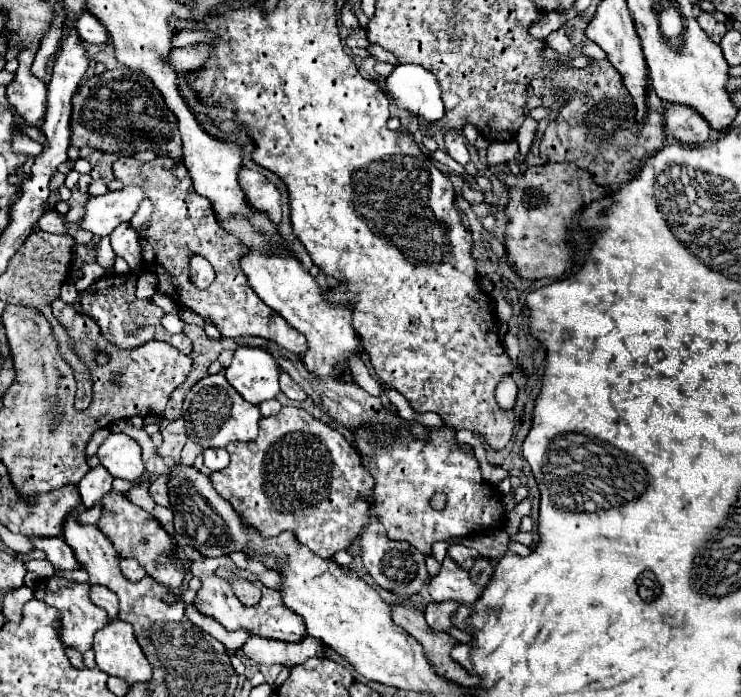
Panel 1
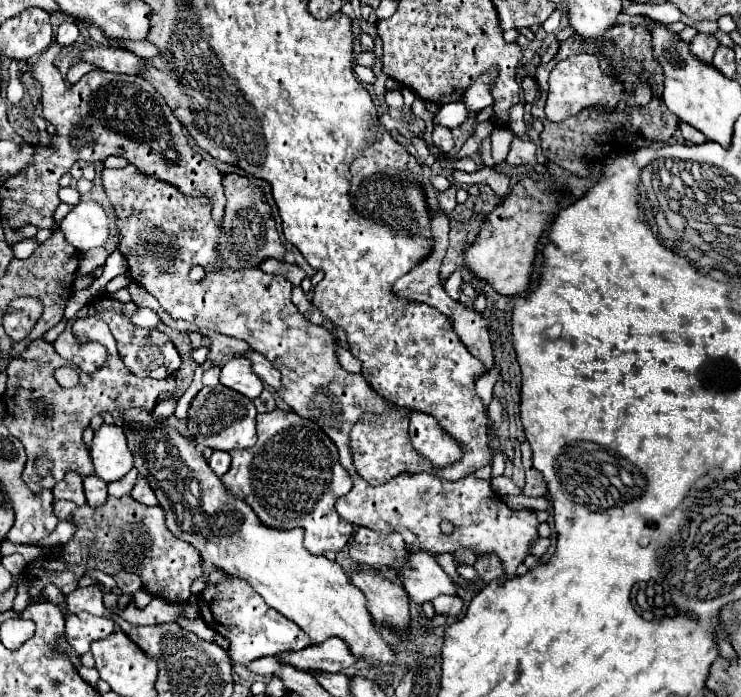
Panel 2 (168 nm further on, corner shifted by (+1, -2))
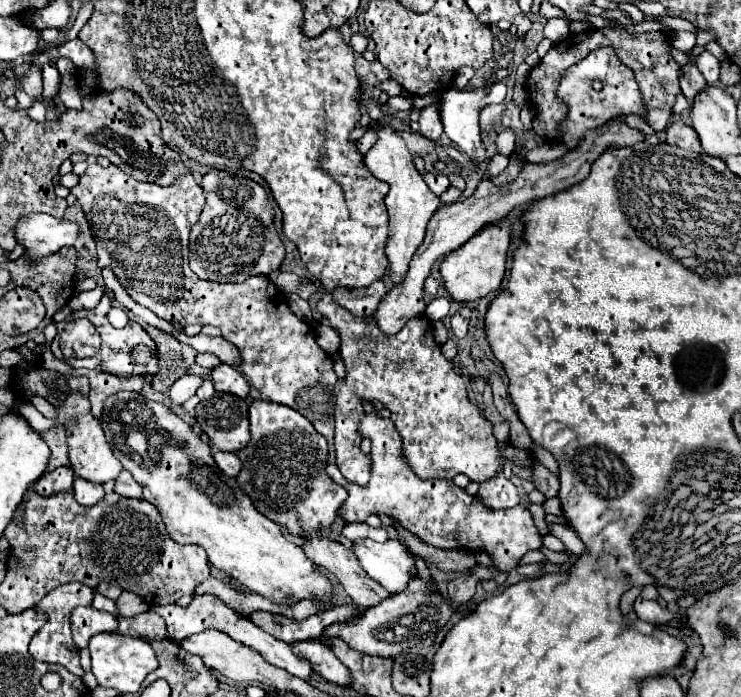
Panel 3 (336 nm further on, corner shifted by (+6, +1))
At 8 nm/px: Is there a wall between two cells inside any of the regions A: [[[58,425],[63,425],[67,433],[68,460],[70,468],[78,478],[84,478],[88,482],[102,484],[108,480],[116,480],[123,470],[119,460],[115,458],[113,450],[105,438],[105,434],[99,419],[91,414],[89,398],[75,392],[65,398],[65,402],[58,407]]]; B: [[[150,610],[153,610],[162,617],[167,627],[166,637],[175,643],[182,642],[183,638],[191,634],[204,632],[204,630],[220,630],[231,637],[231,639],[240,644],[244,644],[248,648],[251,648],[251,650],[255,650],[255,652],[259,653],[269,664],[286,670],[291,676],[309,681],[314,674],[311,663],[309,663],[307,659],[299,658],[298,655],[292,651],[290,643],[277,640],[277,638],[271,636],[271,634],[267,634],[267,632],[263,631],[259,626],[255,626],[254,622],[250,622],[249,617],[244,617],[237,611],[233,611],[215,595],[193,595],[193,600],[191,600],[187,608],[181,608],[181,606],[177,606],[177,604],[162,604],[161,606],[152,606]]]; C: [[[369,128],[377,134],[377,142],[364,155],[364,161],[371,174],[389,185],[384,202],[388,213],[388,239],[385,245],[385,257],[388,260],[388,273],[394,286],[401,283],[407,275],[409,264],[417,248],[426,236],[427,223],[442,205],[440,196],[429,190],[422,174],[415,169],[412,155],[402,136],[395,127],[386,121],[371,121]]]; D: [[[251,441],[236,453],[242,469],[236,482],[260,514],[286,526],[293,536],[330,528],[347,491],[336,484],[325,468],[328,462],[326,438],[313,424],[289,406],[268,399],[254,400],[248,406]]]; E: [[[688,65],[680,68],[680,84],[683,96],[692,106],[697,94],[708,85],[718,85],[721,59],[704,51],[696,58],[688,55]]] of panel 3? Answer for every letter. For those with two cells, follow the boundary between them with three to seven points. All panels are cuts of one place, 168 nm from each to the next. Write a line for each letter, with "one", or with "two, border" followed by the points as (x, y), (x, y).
A: one
B: one
C: one
D: one
E: two, border (696, 58), (694, 64), (707, 85)

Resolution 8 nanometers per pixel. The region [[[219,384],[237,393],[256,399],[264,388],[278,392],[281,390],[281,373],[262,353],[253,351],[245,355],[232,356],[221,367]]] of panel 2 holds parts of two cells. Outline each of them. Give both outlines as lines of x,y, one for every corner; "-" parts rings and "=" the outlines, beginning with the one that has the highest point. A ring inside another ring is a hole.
253,350
245,354
245,356
250,359
254,373
264,381
267,388
271,388
275,393
281,390
281,373
276,370
271,361
266,359
262,353
257,353
257,351
=
245,355
232,356
230,361
221,367
219,384
250,400
259,397
266,387
264,381
254,373
252,362

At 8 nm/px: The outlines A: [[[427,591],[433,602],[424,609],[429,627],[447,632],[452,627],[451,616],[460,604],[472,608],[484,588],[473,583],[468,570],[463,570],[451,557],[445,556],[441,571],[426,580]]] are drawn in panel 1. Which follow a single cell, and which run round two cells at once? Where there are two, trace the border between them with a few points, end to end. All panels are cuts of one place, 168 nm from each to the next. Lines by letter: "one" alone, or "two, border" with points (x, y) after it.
A: two, border (433, 602), (447, 599), (456, 600), (459, 604)

